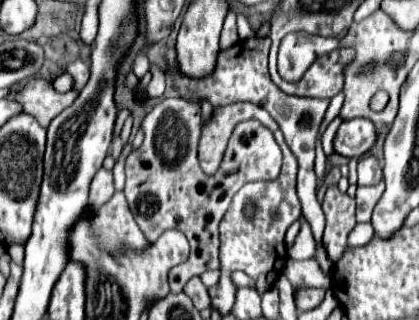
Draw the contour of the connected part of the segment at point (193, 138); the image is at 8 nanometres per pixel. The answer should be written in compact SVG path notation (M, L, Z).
M163 99L141 121L143 143L127 155L125 161L125 197L135 215L137 225L155 243L167 229L179 229L191 245L189 259L169 271L169 289L179 293L183 285L209 269L219 269L219 221L227 211L231 197L251 181L269 181L279 175L281 149L273 133L259 121L249 119L235 127L227 153L215 177L201 171L197 161L197 145L201 137L201 109L185 99Z

